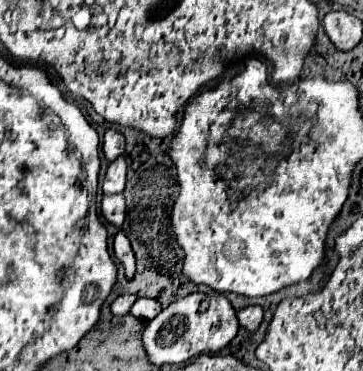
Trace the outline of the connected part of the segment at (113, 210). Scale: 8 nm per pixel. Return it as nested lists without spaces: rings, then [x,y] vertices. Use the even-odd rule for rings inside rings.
[[[123,195],[103,197],[103,201],[101,201],[101,213],[103,213],[103,217],[111,225],[121,227],[123,221],[125,221],[125,199],[123,199]]]

